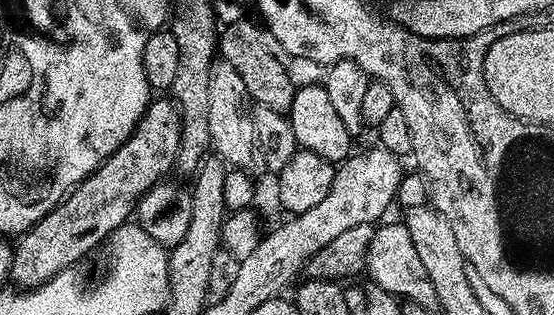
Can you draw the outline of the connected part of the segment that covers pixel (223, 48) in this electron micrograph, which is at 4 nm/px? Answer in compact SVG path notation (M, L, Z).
M245 17L237 23L223 24L218 35L219 58L238 69L238 74L246 85L246 93L252 98L253 104L261 103L266 105L266 109L274 109L287 115L296 96L297 84L292 83L291 73L284 68L285 60L271 46L268 48L264 44L265 28L259 22L251 23L250 20L251 18Z

